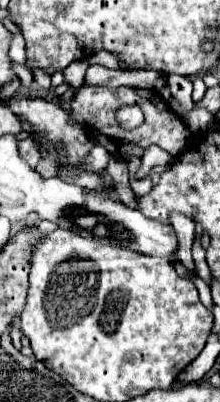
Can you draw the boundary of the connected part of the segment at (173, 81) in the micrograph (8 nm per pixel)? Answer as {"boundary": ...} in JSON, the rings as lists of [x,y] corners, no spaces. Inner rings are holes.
{"boundary":[[[170,73],[167,75],[167,84],[170,87],[170,91],[172,91],[172,97],[178,99],[180,105],[182,105],[182,111],[178,115],[182,117],[182,121],[186,121],[188,111],[194,107],[192,101],[192,81],[188,77]]]}

